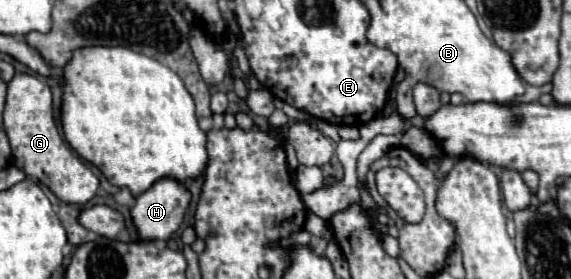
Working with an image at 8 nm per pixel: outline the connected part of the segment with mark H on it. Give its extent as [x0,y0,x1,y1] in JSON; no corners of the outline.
[131,177,191,241]

